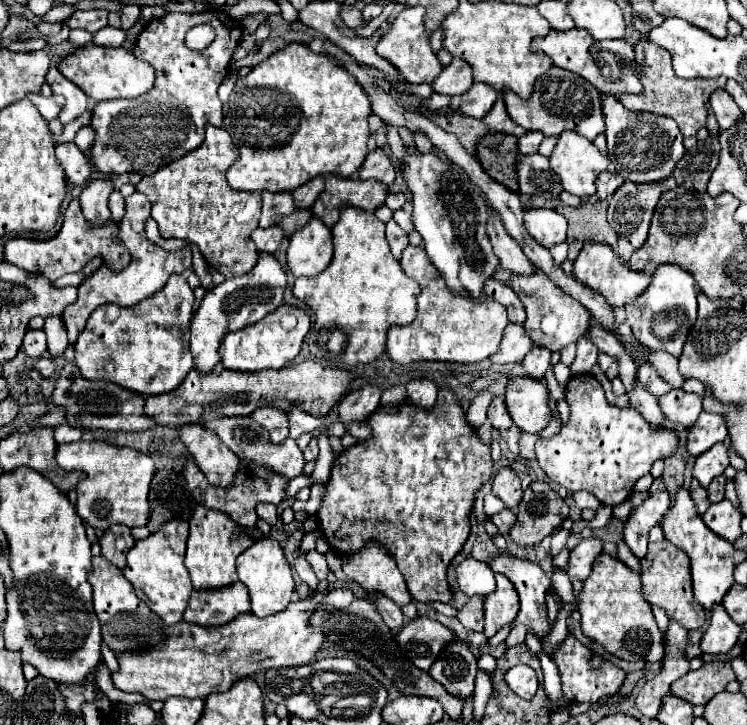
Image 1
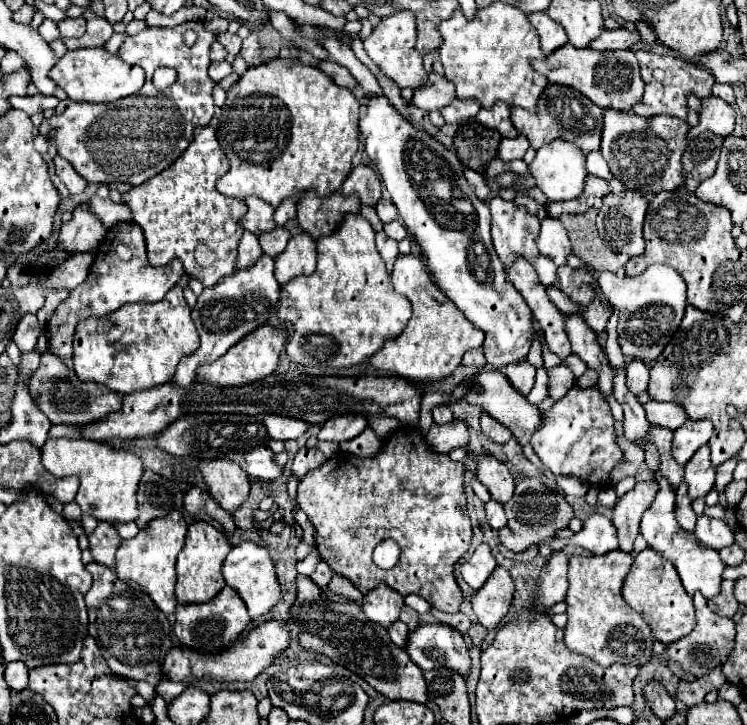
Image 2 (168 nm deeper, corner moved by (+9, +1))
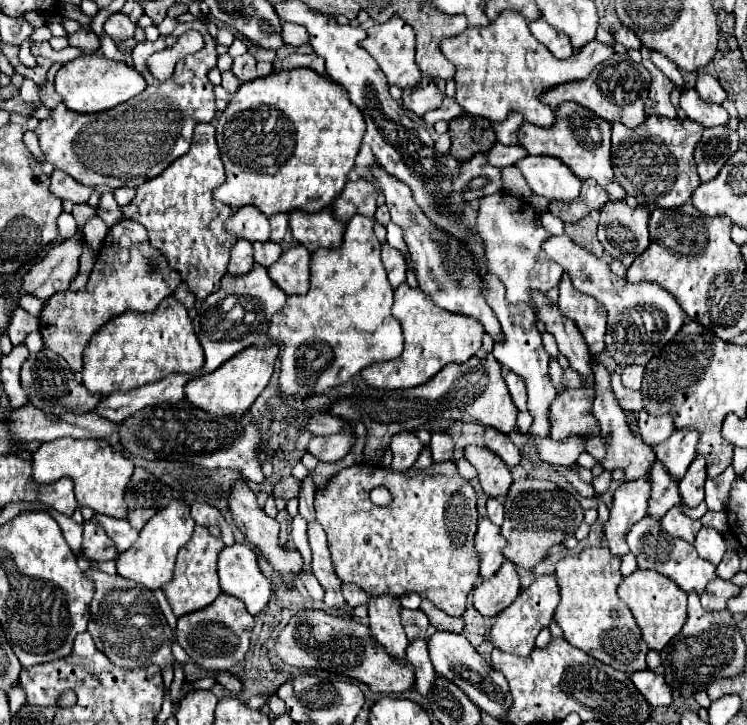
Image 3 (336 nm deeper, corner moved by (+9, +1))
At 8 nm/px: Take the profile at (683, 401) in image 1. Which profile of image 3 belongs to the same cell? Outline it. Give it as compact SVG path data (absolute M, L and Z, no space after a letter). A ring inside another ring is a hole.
M638 411L634 415L636 419L636 433L642 437L642 441L650 447L660 445L662 441L666 441L672 435L672 419L668 419L666 415L662 417L654 417L648 415L646 411Z

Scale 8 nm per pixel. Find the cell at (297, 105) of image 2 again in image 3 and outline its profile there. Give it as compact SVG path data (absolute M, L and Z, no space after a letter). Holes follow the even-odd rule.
M312 69L270 73L252 83L242 83L222 111L220 123L216 123L216 139L226 169L226 181L214 191L214 199L232 209L252 205L266 217L290 211L318 213L328 209L348 181L364 131L366 123L360 109L350 101L346 89Z

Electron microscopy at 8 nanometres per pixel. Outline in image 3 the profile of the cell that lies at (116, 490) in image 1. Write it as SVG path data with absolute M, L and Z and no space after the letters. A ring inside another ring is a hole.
M60 437L48 443L42 443L38 451L32 453L32 479L36 483L54 483L62 477L70 477L74 483L74 495L78 505L90 507L100 515L124 519L126 501L124 491L128 479L132 477L134 463L122 453L114 451L104 439L72 439Z

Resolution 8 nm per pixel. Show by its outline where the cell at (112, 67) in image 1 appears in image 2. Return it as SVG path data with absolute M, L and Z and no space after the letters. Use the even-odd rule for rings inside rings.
M104 47L68 51L50 69L50 77L68 93L72 101L88 101L88 103L112 103L120 97L134 95L144 85L142 67L128 65L118 55L108 53Z

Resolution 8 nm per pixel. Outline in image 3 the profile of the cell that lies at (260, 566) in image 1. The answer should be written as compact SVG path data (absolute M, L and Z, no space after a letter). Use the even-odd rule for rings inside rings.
M248 545L224 547L218 555L218 575L222 593L238 597L250 615L258 615L268 605L272 587L258 569L256 555Z

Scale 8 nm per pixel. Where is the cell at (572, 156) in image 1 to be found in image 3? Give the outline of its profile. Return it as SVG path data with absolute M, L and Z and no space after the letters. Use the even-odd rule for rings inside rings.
M528 155L516 161L516 167L522 171L532 193L546 197L548 201L572 201L576 195L580 195L582 181L576 179L576 175L572 175L558 159Z

